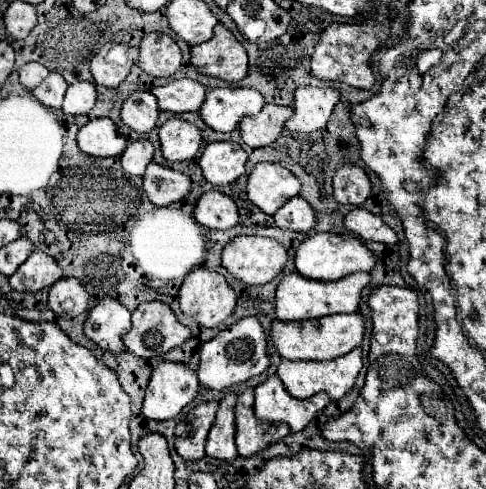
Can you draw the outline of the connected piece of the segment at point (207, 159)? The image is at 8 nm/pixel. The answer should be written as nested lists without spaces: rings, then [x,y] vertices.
[[[212,142],[200,158],[200,168],[210,184],[226,186],[246,172],[246,160],[248,154],[238,142]]]

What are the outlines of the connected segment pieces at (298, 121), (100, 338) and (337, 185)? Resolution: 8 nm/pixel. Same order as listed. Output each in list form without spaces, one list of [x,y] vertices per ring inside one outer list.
[[[302,86],[294,92],[294,116],[286,122],[290,132],[322,130],[340,100],[334,86]]]
[[[106,298],[90,310],[88,320],[84,322],[84,332],[100,348],[108,352],[122,352],[122,334],[130,330],[130,318],[132,314],[126,306],[122,306],[116,298]]]
[[[344,162],[336,168],[332,186],[334,186],[334,198],[340,204],[362,206],[366,198],[372,194],[372,182],[368,174],[360,166],[350,162]]]

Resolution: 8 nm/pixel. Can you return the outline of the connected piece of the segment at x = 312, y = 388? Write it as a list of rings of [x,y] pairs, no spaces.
[[[354,348],[350,354],[340,356],[336,360],[330,362],[316,362],[316,360],[282,360],[278,366],[278,376],[280,380],[286,384],[286,390],[294,396],[294,398],[310,398],[312,394],[318,392],[328,392],[332,400],[340,400],[344,398],[354,382],[358,372],[362,370],[362,350]]]

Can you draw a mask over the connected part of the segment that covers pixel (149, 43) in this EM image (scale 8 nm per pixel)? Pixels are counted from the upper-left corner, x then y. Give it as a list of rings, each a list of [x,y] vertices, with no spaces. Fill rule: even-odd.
[[[148,34],[140,42],[138,66],[150,76],[172,76],[182,62],[178,44],[168,34]]]

